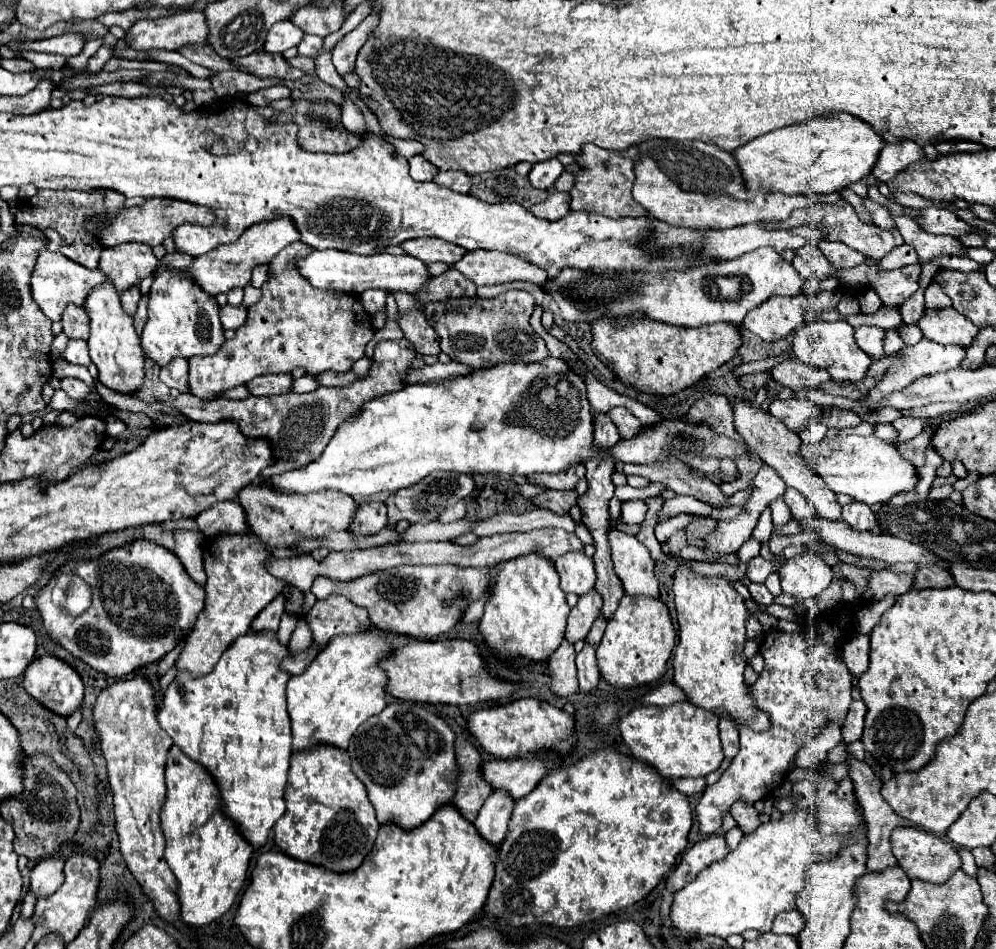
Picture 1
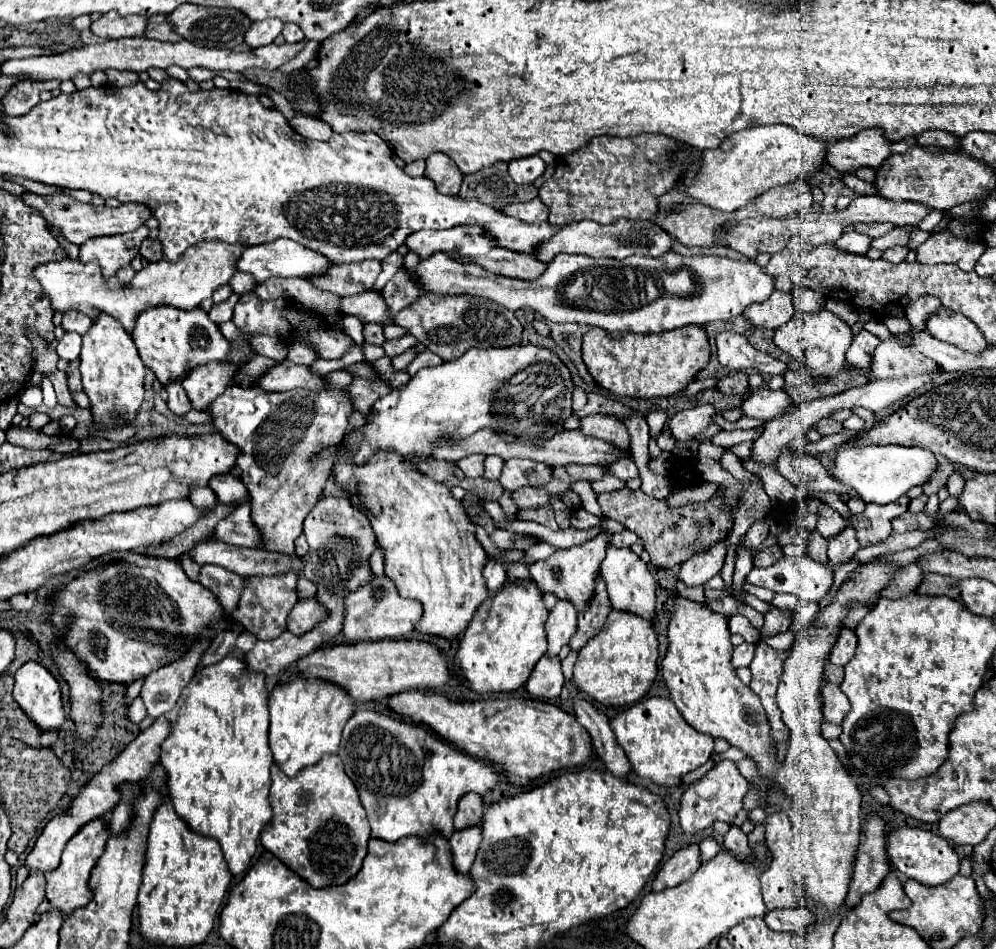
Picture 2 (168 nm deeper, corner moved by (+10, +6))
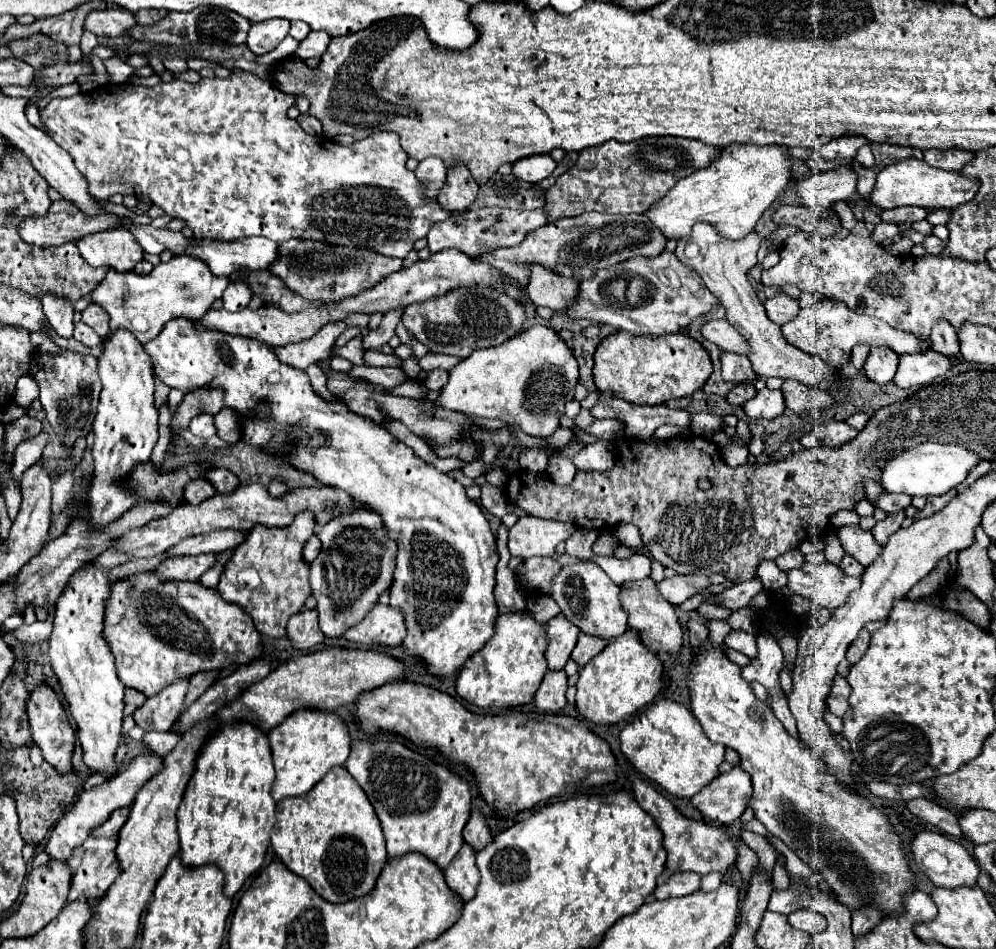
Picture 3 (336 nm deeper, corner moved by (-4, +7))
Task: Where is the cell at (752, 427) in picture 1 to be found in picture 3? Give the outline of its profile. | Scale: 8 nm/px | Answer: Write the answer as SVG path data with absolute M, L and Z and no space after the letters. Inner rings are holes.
M841 527L839 529L839 541L853 559L857 559L863 567L871 565L877 557L879 551L883 551L883 545L875 543L873 535L863 531L861 527Z

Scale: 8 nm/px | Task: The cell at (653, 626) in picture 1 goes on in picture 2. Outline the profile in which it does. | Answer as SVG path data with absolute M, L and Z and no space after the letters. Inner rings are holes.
M611 610L603 630L589 640L575 662L573 680L587 698L605 706L631 706L639 702L657 676L657 630L649 620L631 612Z

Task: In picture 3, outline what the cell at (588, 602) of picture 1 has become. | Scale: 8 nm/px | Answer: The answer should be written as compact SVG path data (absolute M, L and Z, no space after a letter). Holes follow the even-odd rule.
M557 615L545 625L545 633L547 633L547 649L545 649L547 667L549 671L559 671L569 661L569 655L581 631L573 623L569 623L563 615Z

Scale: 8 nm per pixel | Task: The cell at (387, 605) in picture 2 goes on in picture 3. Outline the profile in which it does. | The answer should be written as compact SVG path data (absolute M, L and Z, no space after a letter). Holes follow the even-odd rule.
M377 603L363 621L359 621L357 625L343 633L343 639L361 649L371 649L375 645L397 647L401 645L403 637L405 637L403 611L381 603Z

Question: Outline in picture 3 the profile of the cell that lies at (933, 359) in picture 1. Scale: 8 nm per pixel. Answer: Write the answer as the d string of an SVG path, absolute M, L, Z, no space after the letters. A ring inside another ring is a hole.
M935 351L901 355L899 369L893 377L897 387L921 387L932 384L939 375L945 375L951 367L951 361Z

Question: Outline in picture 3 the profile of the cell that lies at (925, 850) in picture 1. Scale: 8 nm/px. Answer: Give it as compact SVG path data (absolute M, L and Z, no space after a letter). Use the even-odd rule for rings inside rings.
M923 831L913 839L911 849L913 849L915 863L933 881L935 887L957 889L957 887L973 887L973 885L977 885L979 865L967 853L967 849L961 843L957 843L955 839L951 839L947 835L941 835L941 833L933 833L933 831Z

